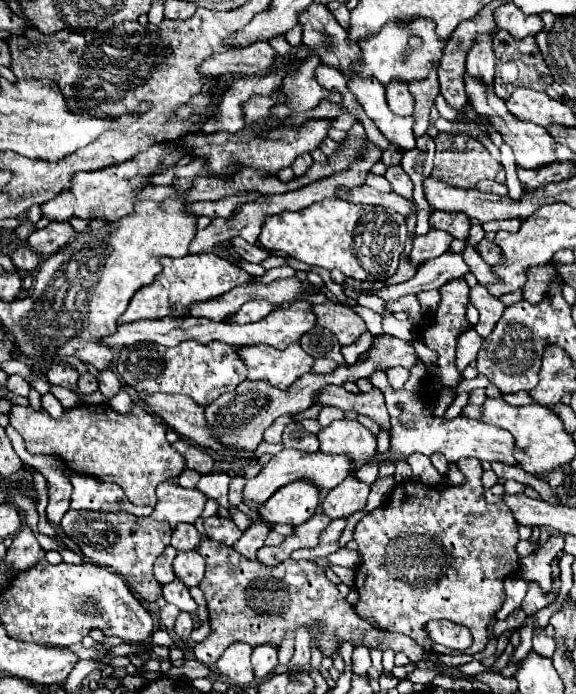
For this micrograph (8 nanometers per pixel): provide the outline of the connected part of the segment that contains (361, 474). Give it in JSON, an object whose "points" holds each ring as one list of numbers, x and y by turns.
{"points":[[375,462,365,464,360,470,354,473,354,476,356,476,358,480,370,485,378,476,378,468,380,468,380,466]]}

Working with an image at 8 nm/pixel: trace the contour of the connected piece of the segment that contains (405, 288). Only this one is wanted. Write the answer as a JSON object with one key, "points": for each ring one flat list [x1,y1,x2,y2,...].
{"points":[[448,250,446,254,442,254,430,262,424,262,418,268,418,272,414,274,414,278,410,278,402,284,392,284,392,286,384,286,378,290,370,290,370,294,376,294,384,302,394,302,404,294,418,294,422,290,436,290,442,284,446,284,448,280,462,278,468,272,470,272,470,268,462,260,462,254]]}

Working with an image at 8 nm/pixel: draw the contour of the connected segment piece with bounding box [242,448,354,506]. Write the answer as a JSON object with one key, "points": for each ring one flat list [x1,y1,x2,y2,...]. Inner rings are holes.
{"points":[[282,450,278,456,272,456,272,460,254,476,254,478,248,478,246,484,244,484,244,490,242,490,242,498,244,502,252,502,256,506,260,506,262,502,266,502,280,486,288,484,288,482,294,482,298,478,306,478,306,480,312,480,318,488,334,488,338,486,346,474,352,474,354,472,354,466,350,464,350,460,346,456,328,456,328,454,322,454,322,452,316,452,316,454,308,454,308,452,300,452,300,450]]}

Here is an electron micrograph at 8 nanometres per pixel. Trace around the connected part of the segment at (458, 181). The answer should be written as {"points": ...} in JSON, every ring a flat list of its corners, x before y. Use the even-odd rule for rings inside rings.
{"points":[[438,134,434,138,436,142,436,156,434,156,434,170,432,176,438,180,444,180,458,188,476,188,480,180,484,178,496,178,500,172,500,164,494,160,494,156,488,152,488,148,466,134]]}

